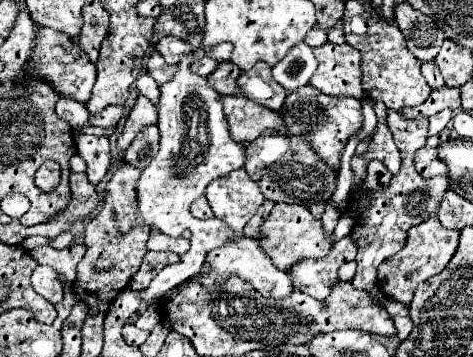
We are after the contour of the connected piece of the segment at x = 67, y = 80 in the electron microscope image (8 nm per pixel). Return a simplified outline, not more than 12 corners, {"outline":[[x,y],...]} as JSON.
{"outline":[[37,28],[23,80],[87,102],[97,70],[65,32]]}

